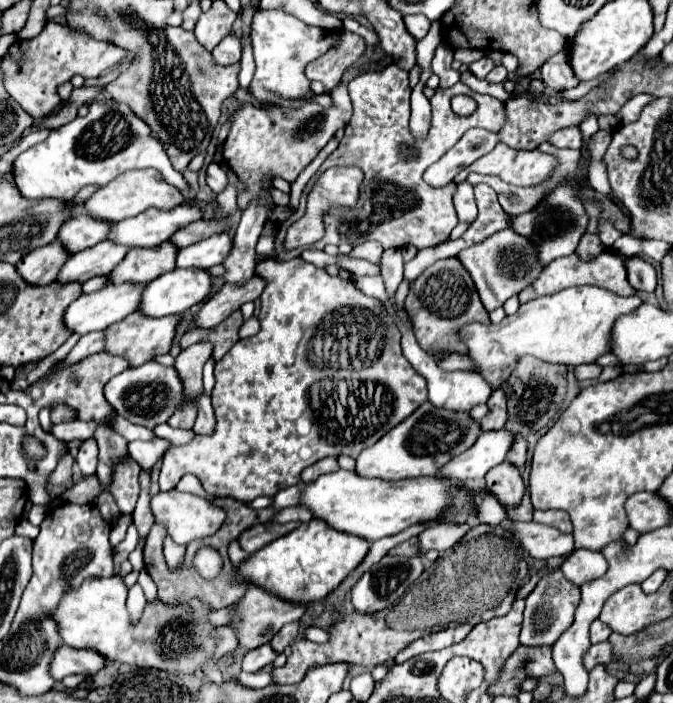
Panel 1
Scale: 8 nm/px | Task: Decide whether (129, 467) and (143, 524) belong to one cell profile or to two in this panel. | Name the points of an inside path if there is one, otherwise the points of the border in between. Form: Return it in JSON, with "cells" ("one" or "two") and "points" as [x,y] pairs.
{"cells":"two","points":[[132,514],[135,511],[140,496],[139,478],[140,473],[142,471]]}

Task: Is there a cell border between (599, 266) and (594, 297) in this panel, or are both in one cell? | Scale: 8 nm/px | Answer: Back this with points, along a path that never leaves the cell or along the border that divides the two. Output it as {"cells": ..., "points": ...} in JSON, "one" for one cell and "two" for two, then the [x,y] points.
{"cells":"two","points":[[520,303],[527,303],[535,298],[556,294],[565,288],[584,285],[604,288],[619,294],[619,296],[627,297],[637,294]]}

